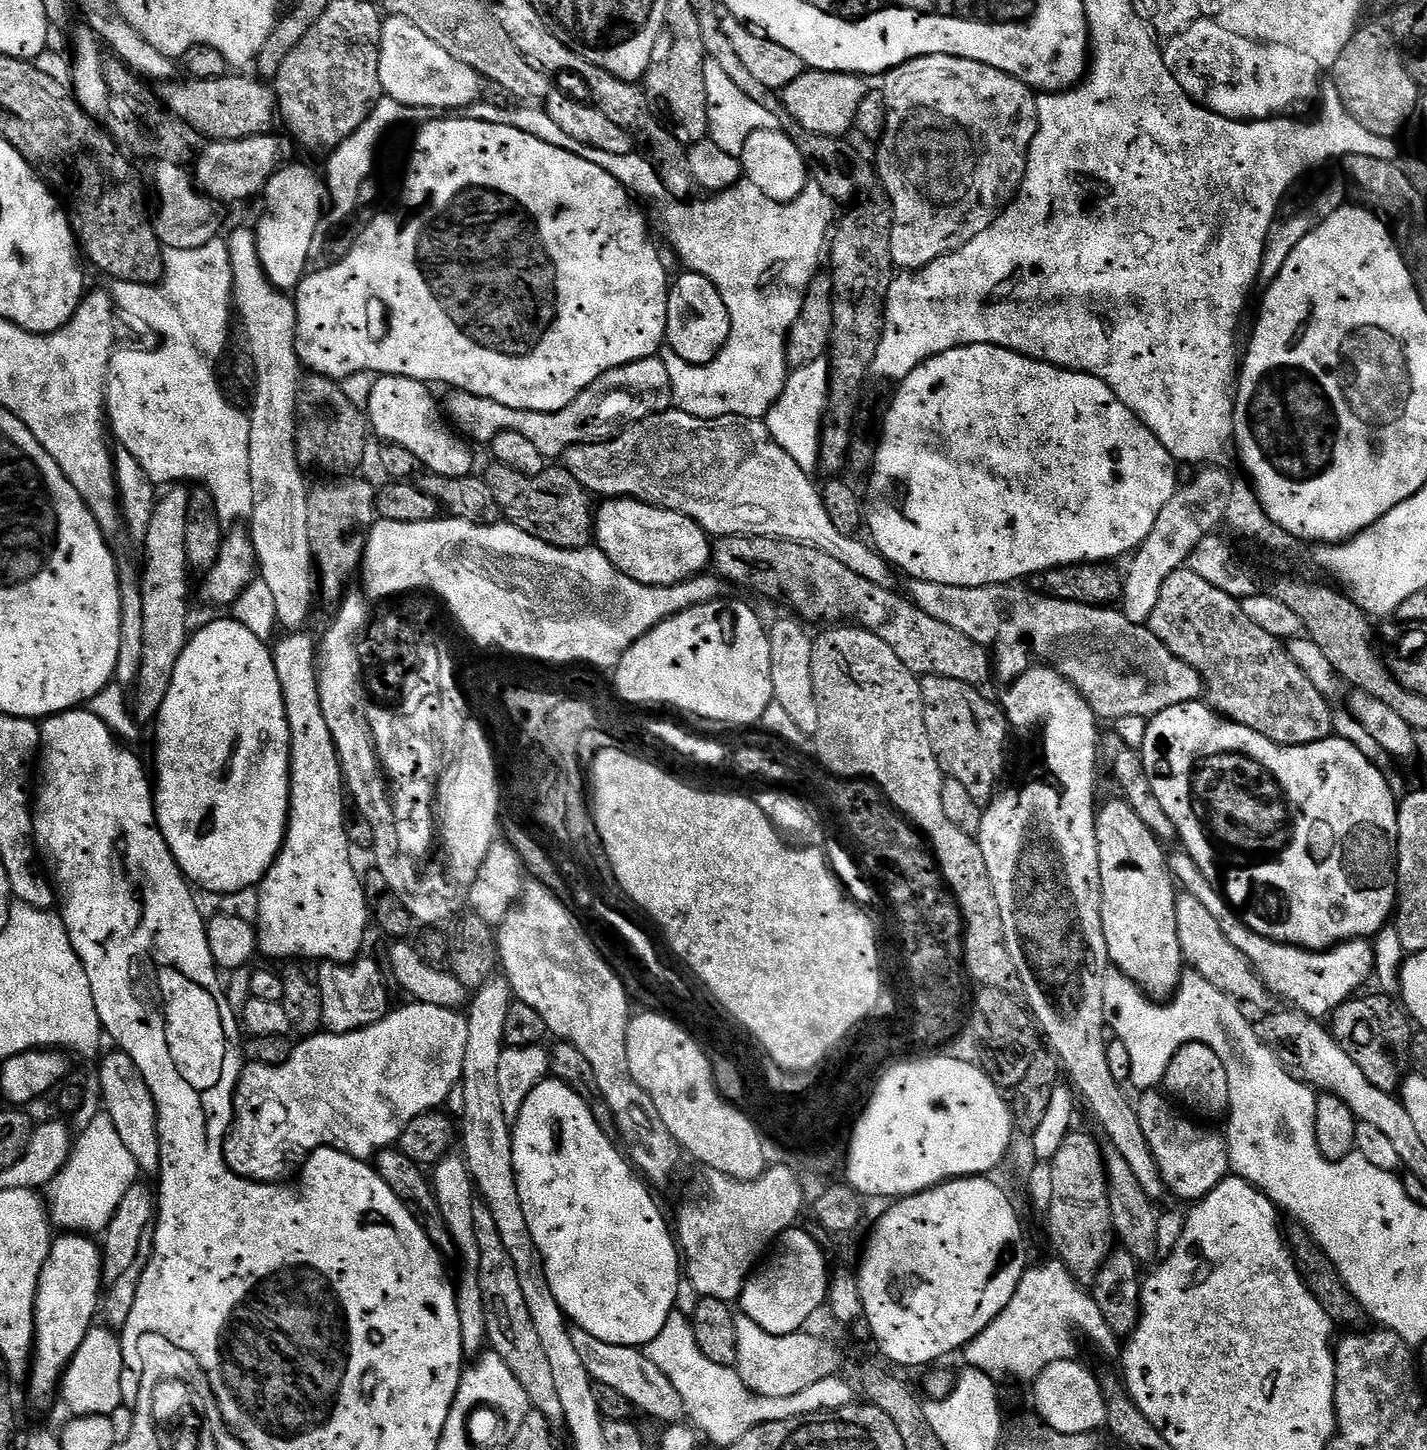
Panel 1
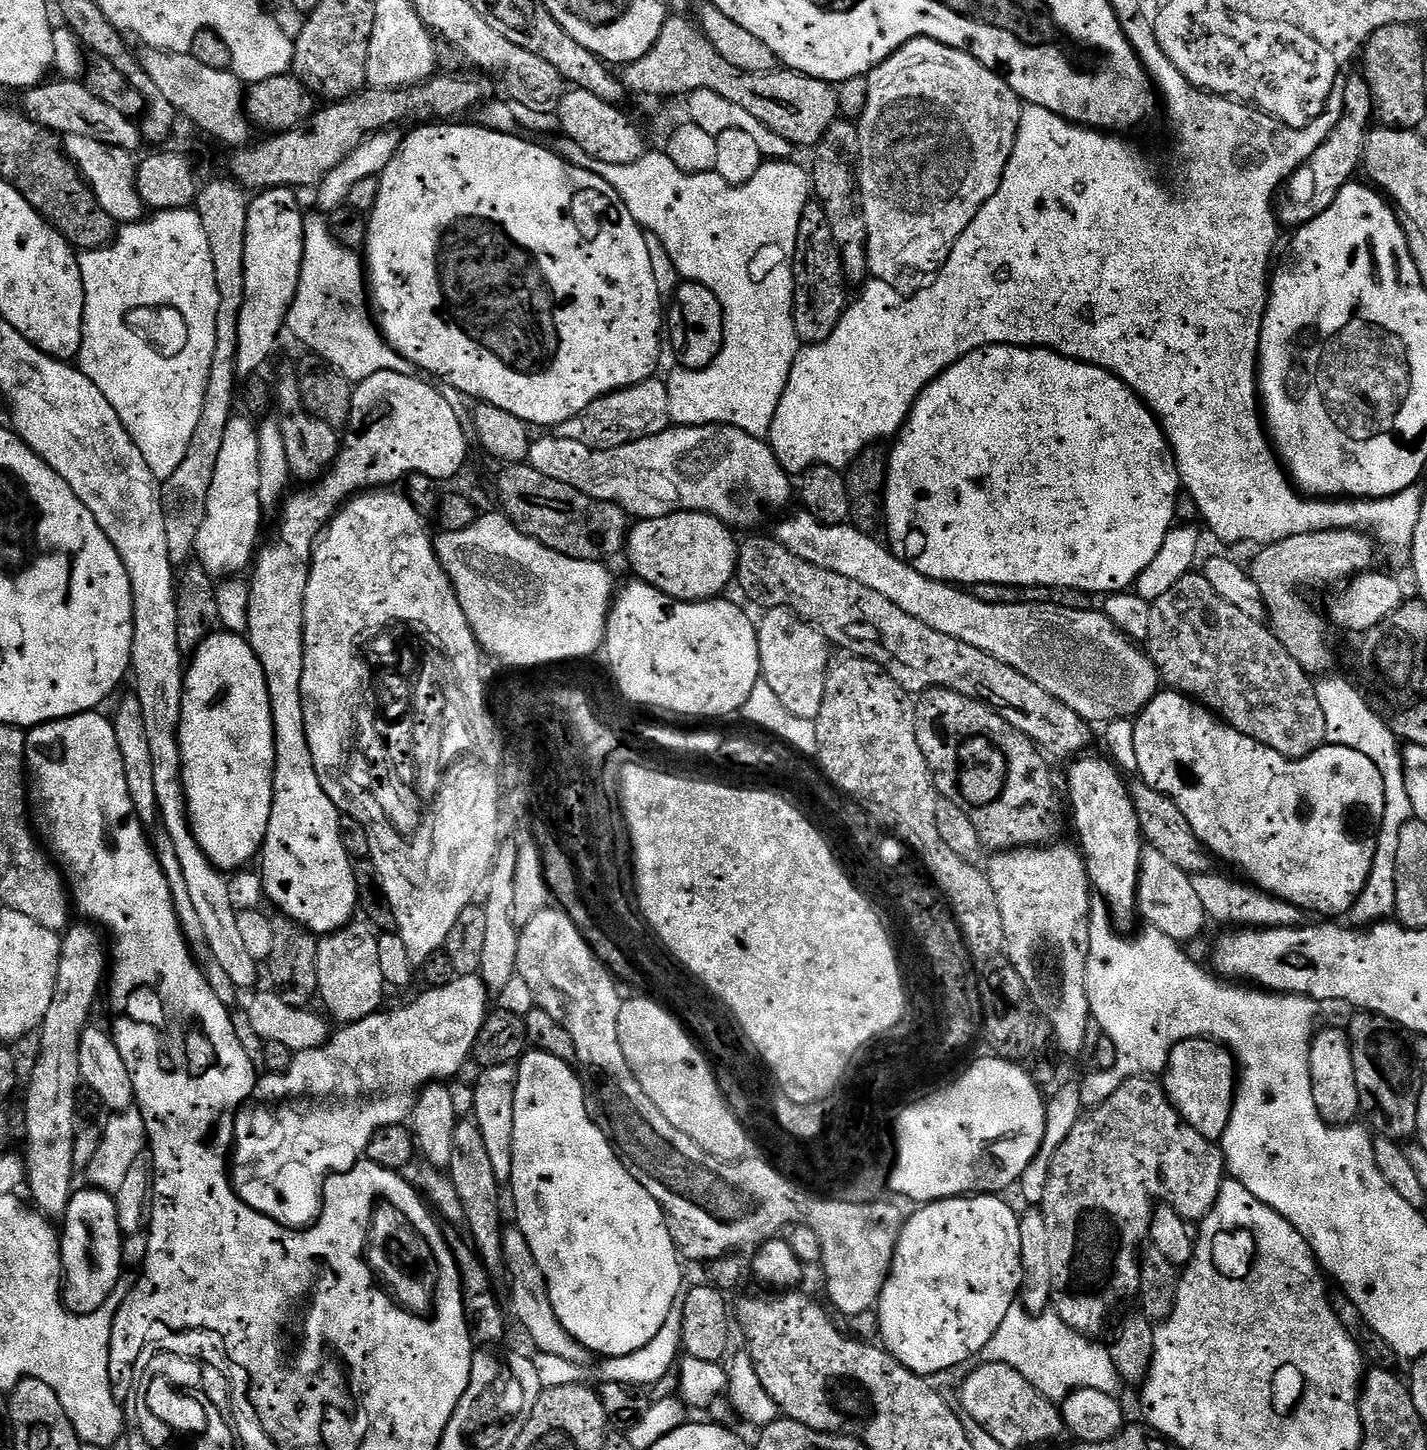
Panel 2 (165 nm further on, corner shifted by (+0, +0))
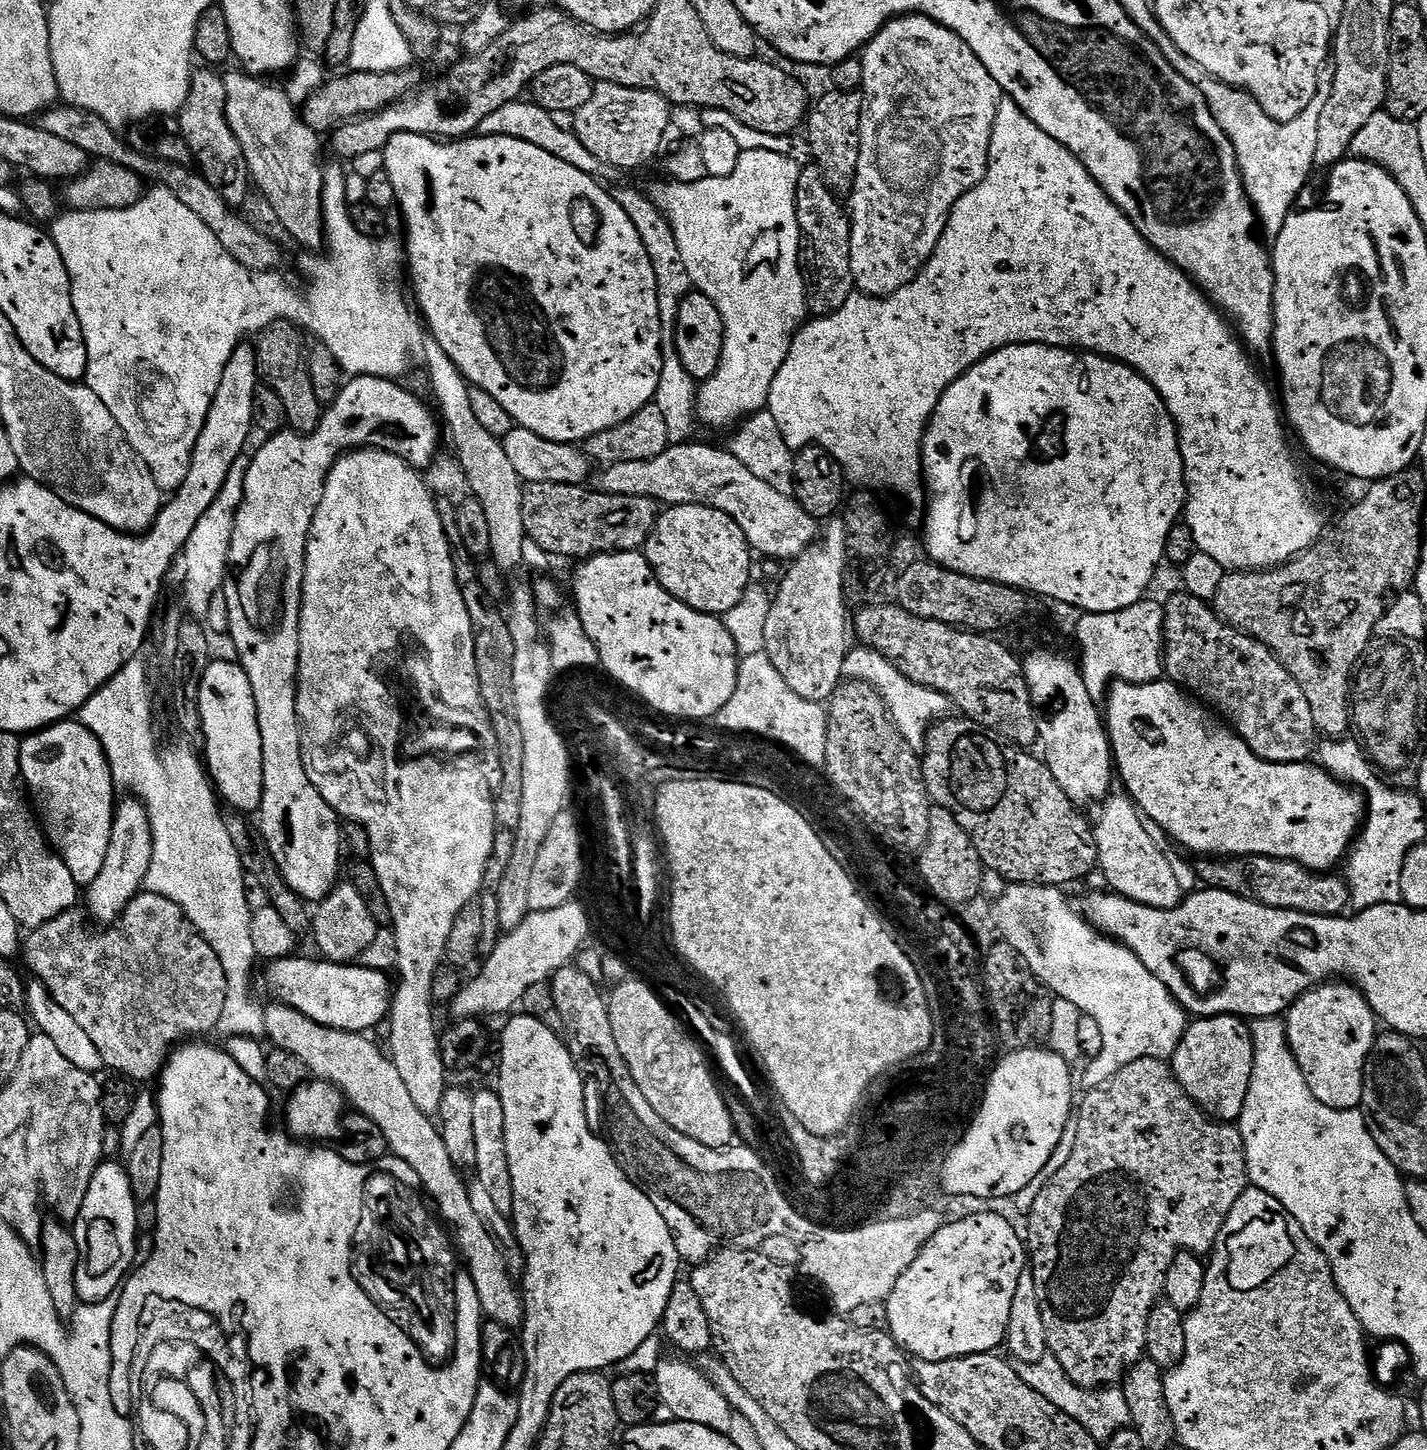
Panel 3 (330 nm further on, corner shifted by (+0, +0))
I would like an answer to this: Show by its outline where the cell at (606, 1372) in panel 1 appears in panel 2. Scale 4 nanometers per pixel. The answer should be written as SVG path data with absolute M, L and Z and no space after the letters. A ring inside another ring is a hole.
M515 1226L505 1227L504 1254L506 1257L506 1272L508 1276L508 1296L512 1299L510 1312L518 1323L524 1327L524 1332L536 1343L536 1352L557 1355L575 1365L589 1365L592 1354L582 1347L578 1341L558 1322L558 1314L554 1314L554 1306L550 1306L546 1278L542 1274L542 1266L538 1266L538 1258L534 1258L534 1250L530 1250L530 1242L522 1234L522 1230Z

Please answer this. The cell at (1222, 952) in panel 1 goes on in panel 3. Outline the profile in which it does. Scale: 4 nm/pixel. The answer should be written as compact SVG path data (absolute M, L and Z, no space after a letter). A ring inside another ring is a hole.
M1109 795L1108 799L1099 805L1100 813L1096 820L1094 816L1096 845L1100 851L1099 875L1104 875L1104 880L1108 883L1105 885L1111 891L1118 896L1125 896L1127 900L1158 910L1177 908L1186 892L1185 889L1180 889L1175 866L1168 861L1168 856L1160 849L1159 842L1148 833L1149 825L1142 819L1140 809L1127 795L1116 795Z

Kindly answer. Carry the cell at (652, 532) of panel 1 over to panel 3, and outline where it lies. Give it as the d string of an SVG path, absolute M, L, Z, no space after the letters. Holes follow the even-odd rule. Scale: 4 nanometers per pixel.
M697 504L665 507L657 515L654 530L642 551L660 585L686 606L707 616L723 617L734 609L754 580L754 553L746 534L742 534L742 526L738 526L730 514L722 514L722 510Z

